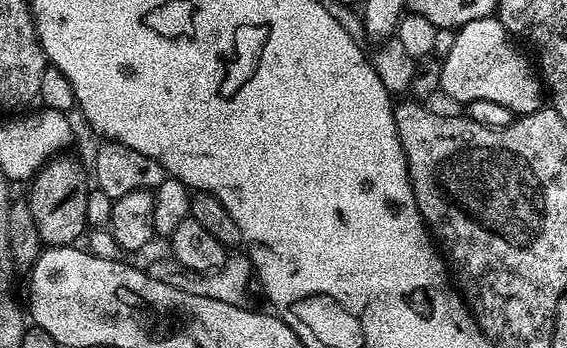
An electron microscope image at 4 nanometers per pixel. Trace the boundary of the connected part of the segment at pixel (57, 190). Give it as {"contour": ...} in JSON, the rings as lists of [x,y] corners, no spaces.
{"contour":[[[54,157],[45,163],[30,183],[31,192],[27,194],[33,220],[46,247],[74,245],[87,228],[89,176],[82,166],[65,158]]]}

